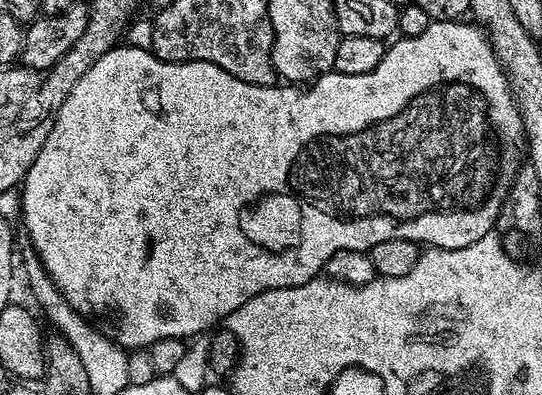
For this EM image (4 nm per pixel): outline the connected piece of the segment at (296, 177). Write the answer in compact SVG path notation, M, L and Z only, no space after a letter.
M463 19L432 20L422 34L405 36L392 42L397 42L397 44L389 43L382 62L378 62L378 66L374 66L374 70L370 70L366 74L342 74L333 70L326 73L325 76L319 76L311 86L305 87L303 90L296 86L269 86L242 82L242 78L234 78L226 70L201 60L187 60L185 64L171 64L169 60L158 59L146 48L131 46L111 48L109 52L102 54L102 58L98 58L98 62L94 62L94 66L90 66L90 70L86 70L86 74L82 74L82 78L78 78L78 86L74 86L74 90L70 90L70 98L66 98L66 102L62 102L62 110L58 110L54 130L50 130L38 158L34 158L30 170L24 175L22 181L24 197L20 200L21 206L24 207L23 231L27 233L33 250L37 252L42 266L56 284L57 290L65 296L66 302L74 311L80 312L87 318L105 316L108 320L120 320L116 334L114 333L114 340L125 350L148 349L155 340L189 338L188 336L196 336L199 332L206 331L207 328L207 332L215 329L221 322L227 321L228 316L234 314L234 310L238 310L238 306L242 306L247 300L266 290L285 288L286 286L302 286L302 282L317 279L325 271L328 259L338 250L358 250L359 252L371 250L374 246L378 246L378 242L390 242L390 238L415 240L421 246L433 248L470 246L470 242L478 242L478 238L482 238L495 229L502 202L514 182L517 170L520 169L521 164L525 163L526 137L520 108L512 96L512 87L508 85L508 75L505 74L504 68L496 57L484 29L475 22L464 23L468 22Z

